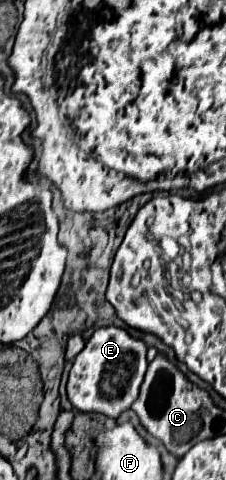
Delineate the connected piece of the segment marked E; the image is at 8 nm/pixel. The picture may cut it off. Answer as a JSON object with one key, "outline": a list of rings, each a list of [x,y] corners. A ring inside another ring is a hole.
{"outline":[[[115,325],[95,329],[95,333],[85,343],[85,349],[75,357],[73,367],[69,371],[69,401],[75,409],[81,411],[97,411],[109,417],[119,417],[137,399],[139,385],[147,369],[145,355],[147,345],[141,339],[129,335],[125,329]]]}

